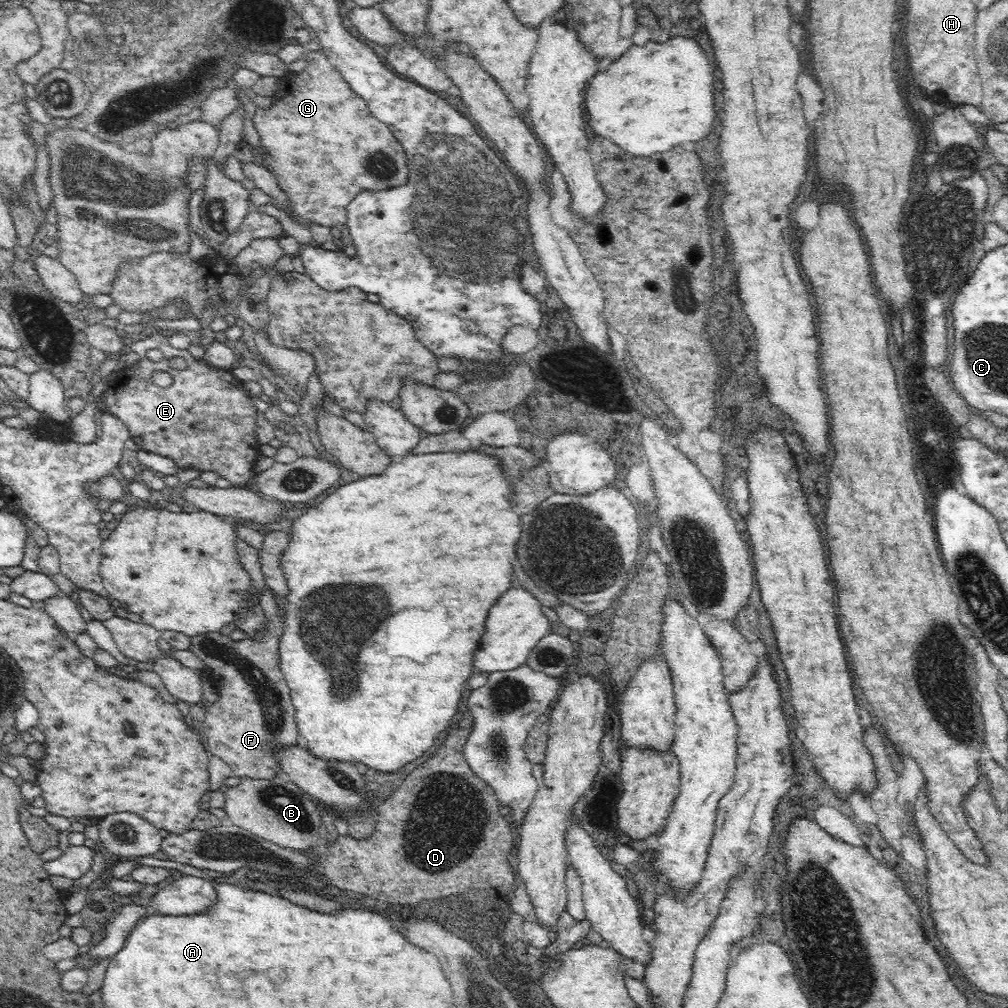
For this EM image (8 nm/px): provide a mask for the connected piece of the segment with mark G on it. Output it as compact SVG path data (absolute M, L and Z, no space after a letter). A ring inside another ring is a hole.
M319 49L307 53L304 58L308 62L307 67L299 73L289 74L282 81L277 92L278 104L262 112L256 110L256 116L252 116L261 140L260 149L252 149L252 152L261 157L262 167L276 177L278 187L290 201L292 215L289 216L297 224L308 230L309 225L332 228L346 224L346 206L351 204L358 192L380 191L406 184L409 169L405 150L394 133L370 112L367 102L351 90L325 53Z

